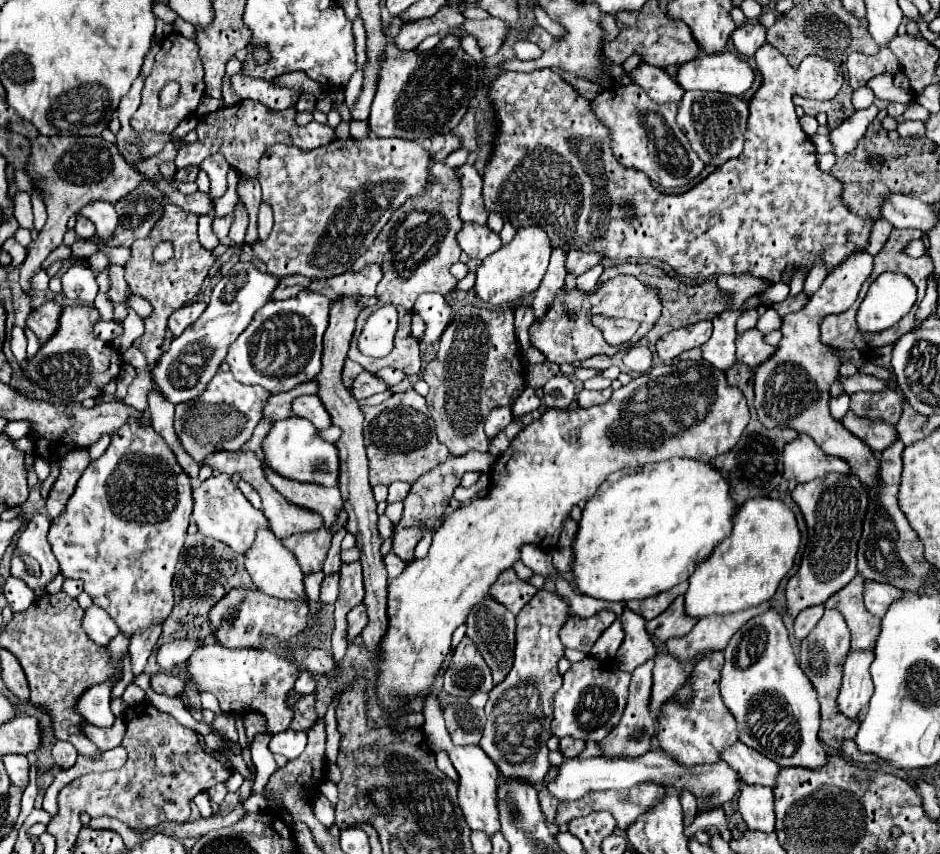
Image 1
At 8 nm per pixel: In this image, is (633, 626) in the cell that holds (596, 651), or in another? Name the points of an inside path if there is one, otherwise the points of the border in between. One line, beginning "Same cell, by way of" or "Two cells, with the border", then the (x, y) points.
Two cells, with the border (614, 661), (616, 653), (619, 651), (620, 645), (623, 643), (625, 637), (622, 622), (618, 619)

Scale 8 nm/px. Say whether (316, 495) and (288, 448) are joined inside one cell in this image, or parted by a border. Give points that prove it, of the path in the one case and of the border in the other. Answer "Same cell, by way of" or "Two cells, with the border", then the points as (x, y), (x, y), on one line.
Two cells, with the border (262, 457), (267, 459), (267, 462), (274, 471), (277, 471), (284, 477), (288, 477), (288, 479), (317, 483), (326, 487), (337, 486)

